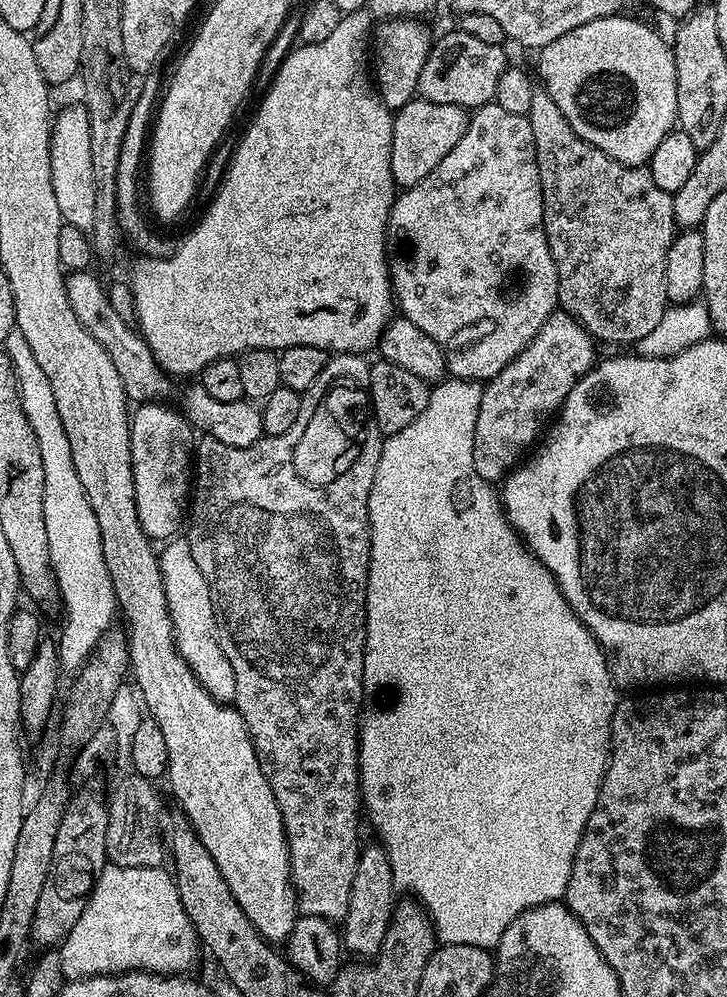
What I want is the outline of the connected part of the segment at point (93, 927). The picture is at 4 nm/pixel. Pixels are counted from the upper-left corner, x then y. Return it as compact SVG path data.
M111 863L100 871L98 882L86 900L86 910L82 910L82 918L78 918L78 922L74 922L74 926L70 930L70 934L58 948L60 954L60 969L62 970L65 981L82 980L85 976L110 976L117 972L159 972L161 974L184 974L189 971L188 967L195 962L196 948L198 949L196 928L190 922L190 918L182 906L178 890L174 887L173 877L169 875L169 873L167 876L164 871L165 869L163 867L123 869L122 866L116 866Z

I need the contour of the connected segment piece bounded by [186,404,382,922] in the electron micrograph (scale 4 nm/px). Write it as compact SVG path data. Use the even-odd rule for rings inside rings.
M300 404L298 418L294 422L294 426L290 426L290 430L286 430L286 434L278 434L277 436L265 435L256 444L251 444L249 448L226 446L226 442L218 442L213 436L204 436L195 441L194 487L190 492L190 511L186 516L186 532L188 528L186 539L190 546L190 554L194 554L194 562L197 564L198 570L202 570L202 578L206 578L206 586L210 586L210 602L214 606L216 637L222 646L222 654L226 654L226 658L230 658L230 666L234 666L234 694L236 695L234 707L236 713L246 722L246 730L250 734L252 745L258 754L258 762L262 766L262 774L266 776L266 782L270 784L270 790L274 792L278 810L282 814L284 833L288 839L288 861L290 862L290 870L292 871L292 887L296 890L296 902L299 911L306 916L317 916L318 918L326 918L333 922L340 922L343 921L344 915L346 914L346 906L350 902L350 886L354 882L354 870L356 869L356 863L360 857L362 847L362 839L360 840L360 816L362 820L362 801L360 799L360 713L364 702L364 607L366 606L366 586L368 585L368 567L370 566L368 503L370 502L370 486L374 486L374 474L378 470L382 434L370 434L370 432L368 432L370 428L376 425L375 420L371 418L366 422L356 422L358 430L354 430L354 434L359 444L361 443L360 449L356 449L359 445L356 440L344 442L342 452L336 452L336 458L334 458L334 462L332 462L332 476L330 476L330 480L326 480L326 482L312 482L312 480L308 480L308 478L298 470L298 466L296 466L296 448L294 448L294 442L296 442L298 434L302 432L302 410L303 412L314 412L313 407L309 407L309 404Z

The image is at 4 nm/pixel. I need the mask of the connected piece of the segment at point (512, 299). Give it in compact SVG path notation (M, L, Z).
M495 102L483 104L468 117L466 134L458 138L458 146L414 186L403 189L392 203L386 225L386 247L388 249L388 273L392 276L392 295L399 315L406 317L422 334L430 334L434 342L444 349L446 372L458 380L478 380L487 382L504 369L538 334L551 312L557 311L558 274L550 246L544 233L544 203L542 202L542 182L538 178L538 158L534 150L534 133L530 130L527 116L510 114Z

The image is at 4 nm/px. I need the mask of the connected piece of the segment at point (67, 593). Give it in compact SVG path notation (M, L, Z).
M13 330L8 336L6 351L16 371L16 384L20 387L20 405L28 419L30 430L34 430L38 454L42 454L42 471L45 475L42 510L46 522L46 542L50 546L50 562L56 575L56 586L60 591L60 603L62 613L64 612L64 625L60 628L60 636L58 635L60 663L65 669L76 670L95 650L100 636L113 627L112 615L115 617L118 612L116 595L110 582L110 574L106 570L106 562L102 558L102 534L98 534L98 518L94 518L94 510L90 510L86 490L82 490L82 482L78 482L78 470L74 470L74 458L70 458L70 442L66 439L66 430L62 430L58 406L54 406L54 390L50 390L50 382L46 374L42 374L42 366L38 366L30 350L30 342L22 338L19 330Z

